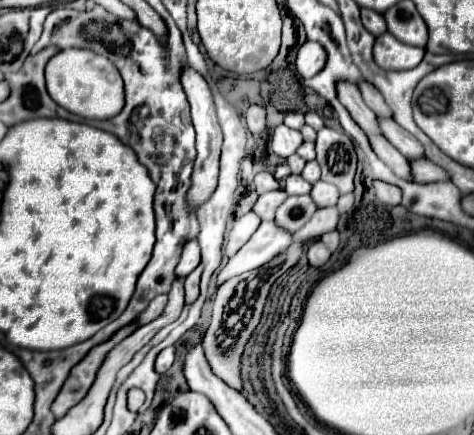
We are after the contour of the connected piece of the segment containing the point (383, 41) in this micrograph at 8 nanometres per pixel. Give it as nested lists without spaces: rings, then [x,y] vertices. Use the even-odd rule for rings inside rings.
[[[382,33],[376,37],[374,43],[374,61],[378,67],[386,71],[402,71],[416,67],[424,57],[422,47],[412,47],[406,43],[400,43],[392,33]]]

